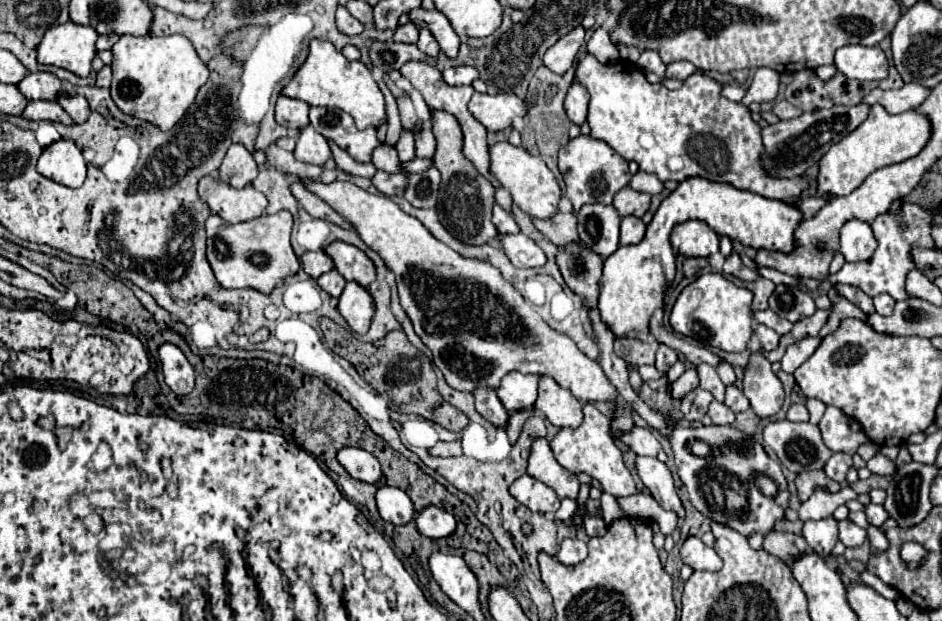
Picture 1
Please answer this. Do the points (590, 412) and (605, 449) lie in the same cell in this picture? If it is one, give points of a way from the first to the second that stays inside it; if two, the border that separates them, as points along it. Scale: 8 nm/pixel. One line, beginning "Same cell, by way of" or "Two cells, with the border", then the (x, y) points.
Same cell, by way of (604, 426)

